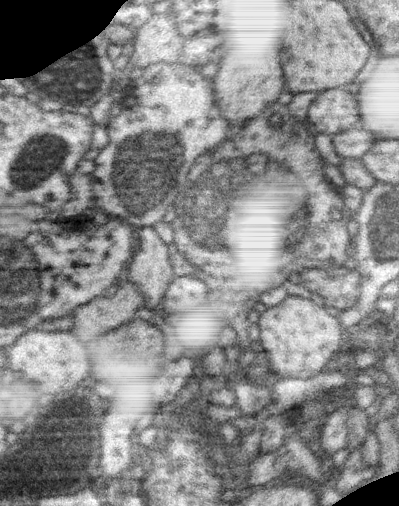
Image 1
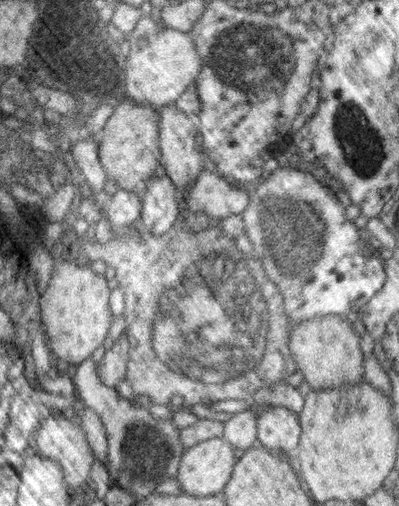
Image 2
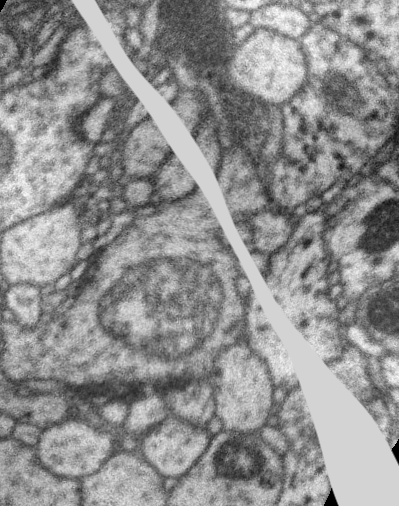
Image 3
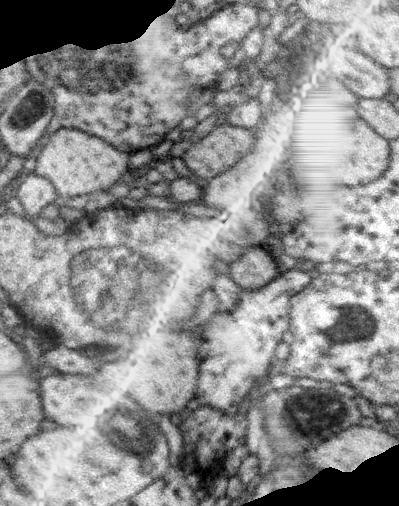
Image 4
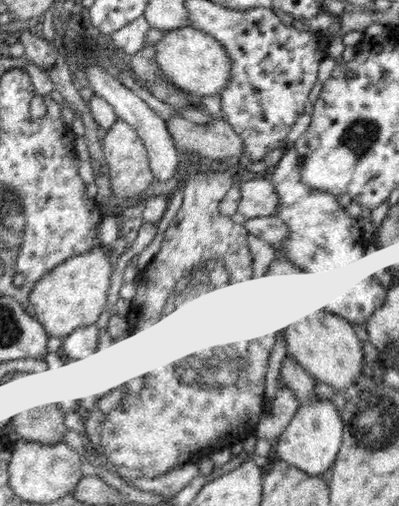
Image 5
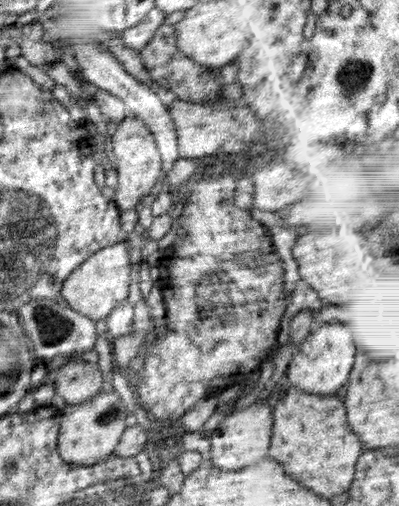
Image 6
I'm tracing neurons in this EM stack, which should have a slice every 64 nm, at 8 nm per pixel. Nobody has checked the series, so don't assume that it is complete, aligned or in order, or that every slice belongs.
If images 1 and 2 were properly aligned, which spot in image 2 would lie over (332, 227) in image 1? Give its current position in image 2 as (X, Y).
(166, 389)

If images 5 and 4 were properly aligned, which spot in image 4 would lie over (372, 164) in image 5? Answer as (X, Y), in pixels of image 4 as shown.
(330, 345)

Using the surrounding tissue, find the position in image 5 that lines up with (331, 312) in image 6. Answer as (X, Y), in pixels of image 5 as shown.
(317, 384)

